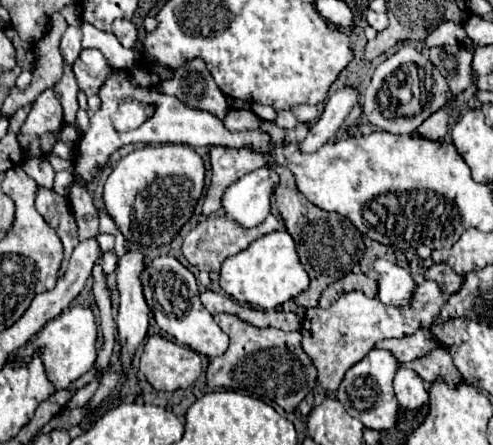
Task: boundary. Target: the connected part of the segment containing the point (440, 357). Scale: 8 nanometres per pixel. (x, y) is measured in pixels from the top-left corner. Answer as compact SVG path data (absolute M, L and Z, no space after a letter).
M445 348L433 350L427 356L417 358L413 362L405 364L405 366L409 366L411 370L415 370L427 384L433 384L439 378L443 378L449 386L455 386L455 384L461 382L461 374L455 368L455 364L451 360L451 354Z

